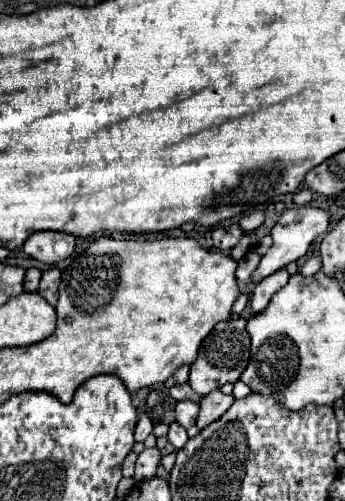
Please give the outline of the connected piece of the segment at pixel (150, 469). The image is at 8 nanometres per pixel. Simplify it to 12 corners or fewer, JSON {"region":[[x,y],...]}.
{"region":[[144,448],[136,460],[134,480],[156,476],[158,448]]}

